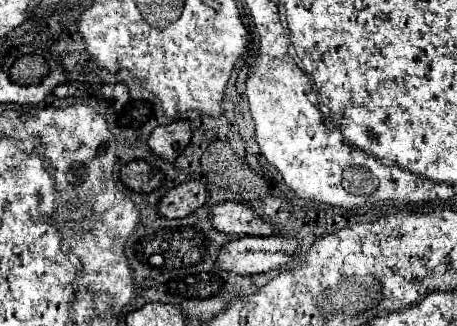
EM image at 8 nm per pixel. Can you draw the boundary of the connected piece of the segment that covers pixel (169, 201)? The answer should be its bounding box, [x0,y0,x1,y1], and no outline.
[158,180,208,218]

